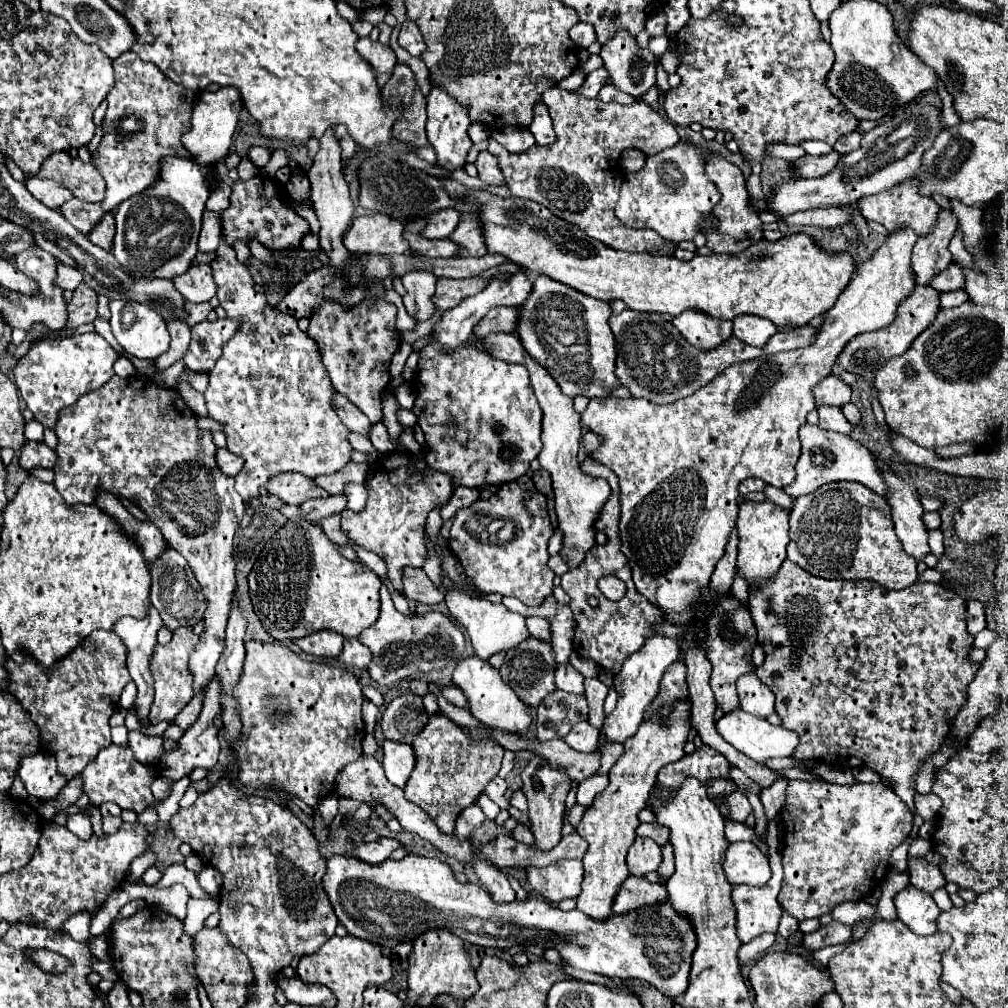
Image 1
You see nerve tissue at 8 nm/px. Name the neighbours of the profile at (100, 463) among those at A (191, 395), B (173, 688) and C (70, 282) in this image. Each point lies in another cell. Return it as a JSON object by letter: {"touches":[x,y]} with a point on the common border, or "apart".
{"A":{"touches":[185,402]},"B":{"touches":[189,665]},"C":"apart"}

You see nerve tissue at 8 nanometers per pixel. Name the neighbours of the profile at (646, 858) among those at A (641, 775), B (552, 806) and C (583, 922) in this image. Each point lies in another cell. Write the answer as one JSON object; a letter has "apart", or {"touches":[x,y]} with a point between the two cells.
{"A":{"touches":[626,856]},"B":"apart","C":"apart"}

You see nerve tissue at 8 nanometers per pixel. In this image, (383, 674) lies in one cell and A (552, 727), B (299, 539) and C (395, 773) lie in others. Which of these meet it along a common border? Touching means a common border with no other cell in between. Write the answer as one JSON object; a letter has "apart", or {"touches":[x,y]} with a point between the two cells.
{"A":"apart","B":{"touches":[378,612]},"C":"apart"}

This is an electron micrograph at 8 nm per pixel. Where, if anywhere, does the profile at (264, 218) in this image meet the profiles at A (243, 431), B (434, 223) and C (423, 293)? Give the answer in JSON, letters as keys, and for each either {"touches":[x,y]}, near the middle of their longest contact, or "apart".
{"A":{"touches":[227,244]},"B":"apart","C":"apart"}

